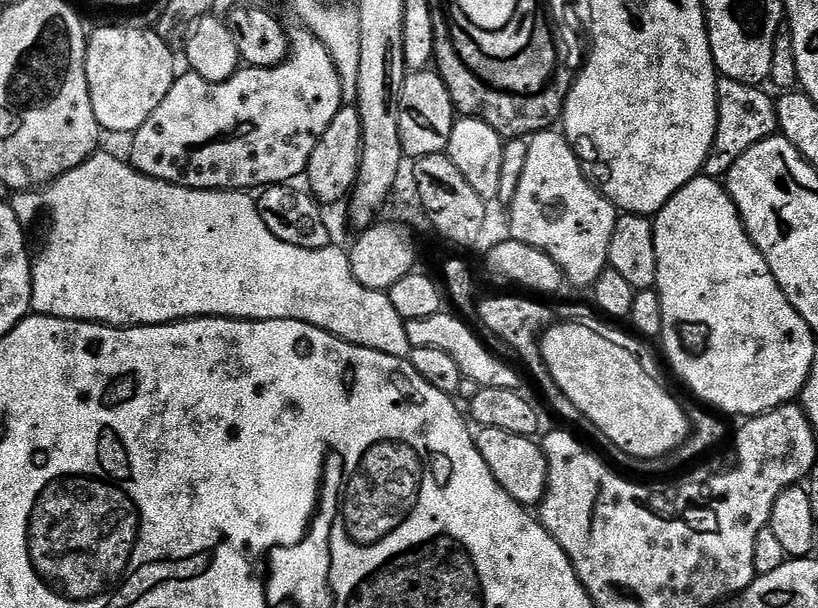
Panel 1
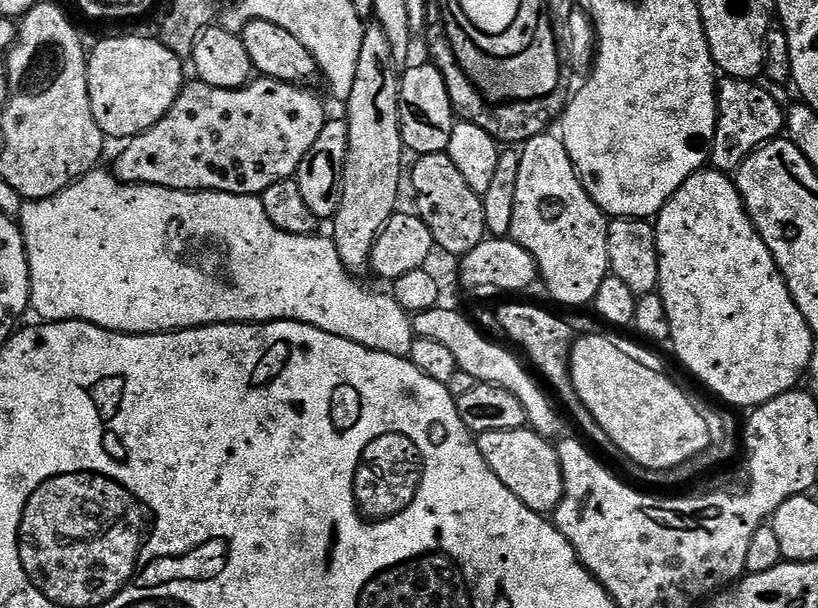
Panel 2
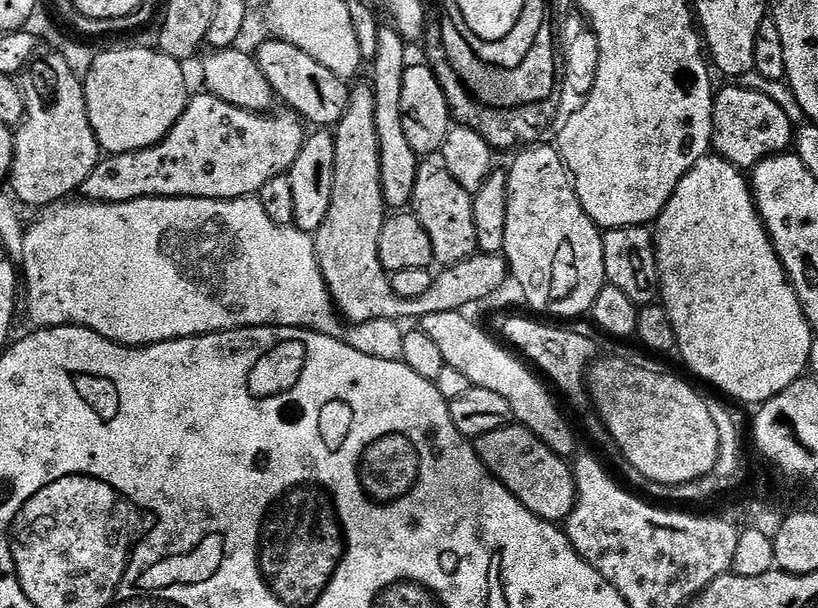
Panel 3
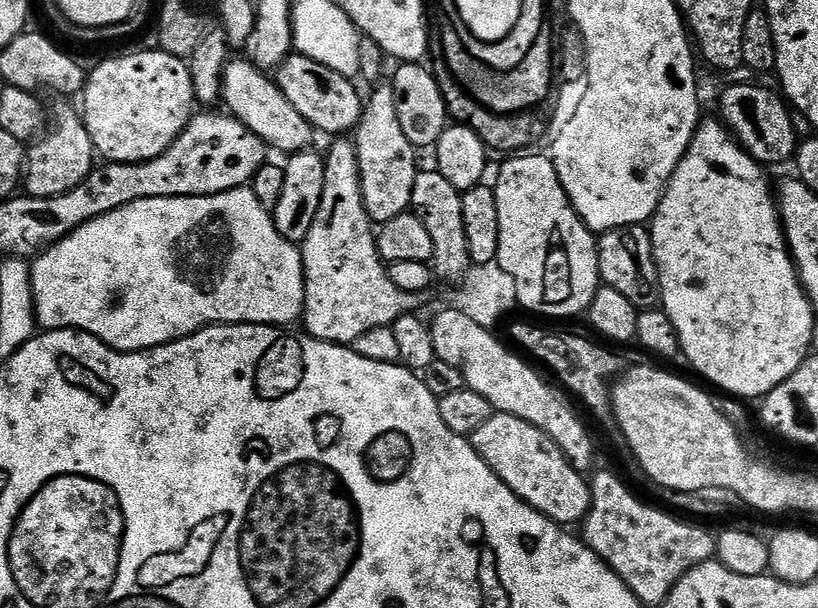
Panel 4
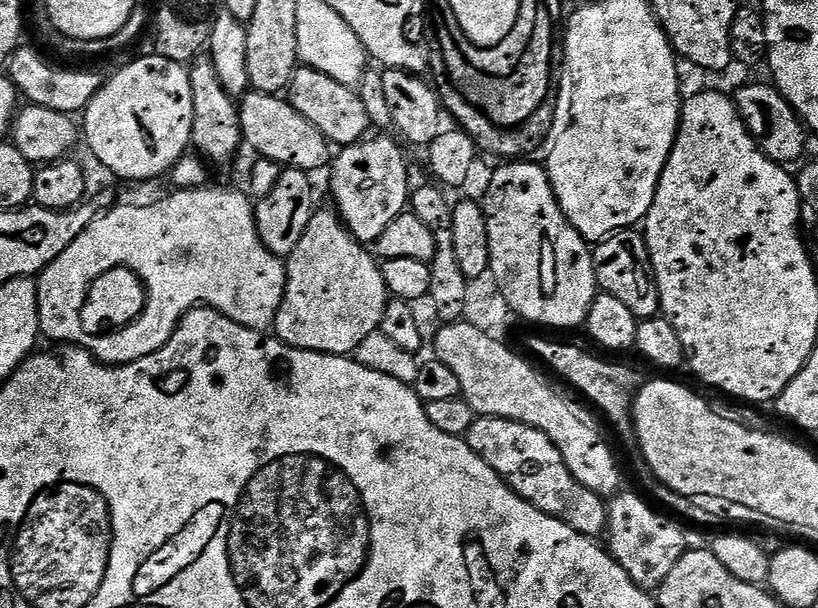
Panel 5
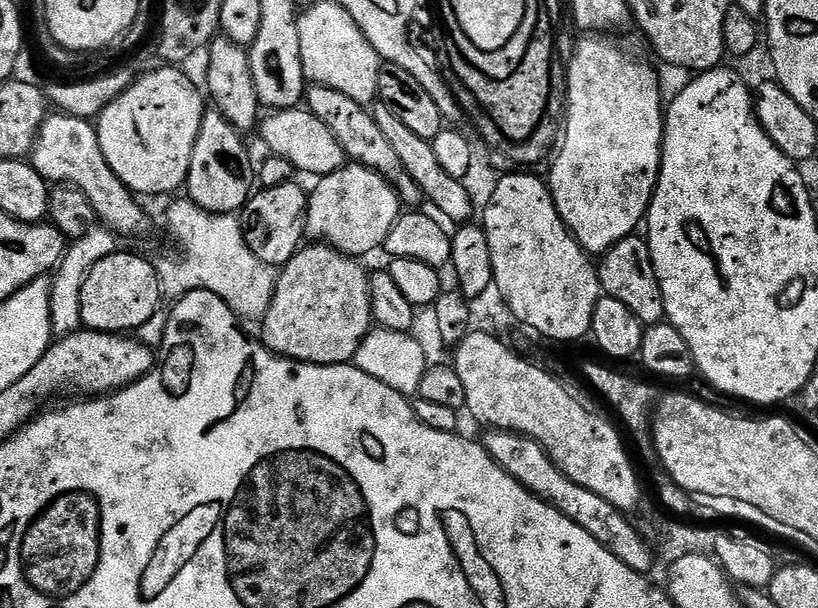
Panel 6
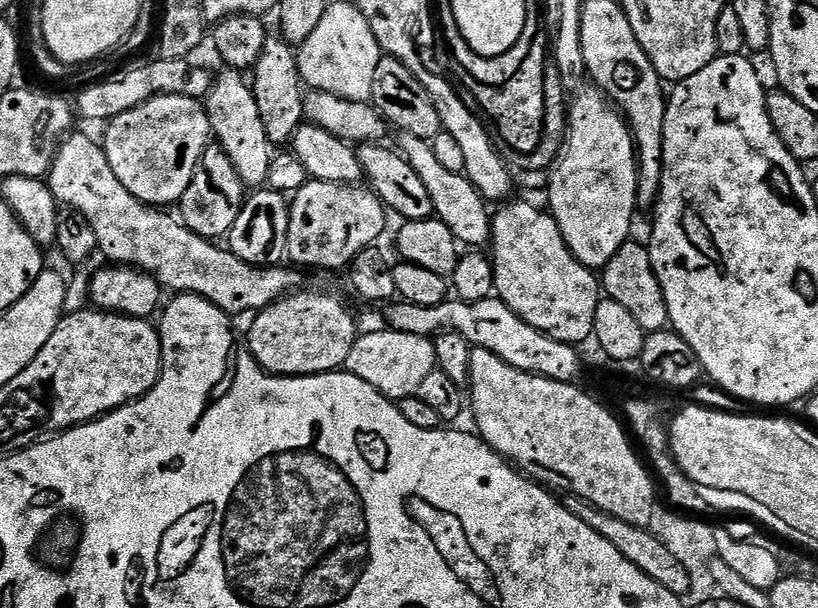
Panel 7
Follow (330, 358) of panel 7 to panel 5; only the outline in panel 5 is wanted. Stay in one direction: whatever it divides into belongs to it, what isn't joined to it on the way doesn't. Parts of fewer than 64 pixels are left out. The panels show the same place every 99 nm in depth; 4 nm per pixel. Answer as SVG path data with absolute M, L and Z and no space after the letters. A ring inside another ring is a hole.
M317 207L316 212L310 218L310 226L306 226L306 234L302 234L302 242L298 242L298 246L292 251L291 256L287 257L286 260L288 285L284 291L282 306L276 315L276 322L274 325L275 335L279 337L279 339L283 340L285 344L289 344L292 348L301 348L302 350L310 350L311 352L325 352L331 356L347 357L351 357L353 353L355 353L352 352L355 348L362 347L364 343L365 347L365 345L371 341L372 335L374 335L384 323L384 315L386 314L390 293L386 286L386 282L384 281L383 267L378 263L377 257L375 255L372 257L364 248L367 247L352 235L351 229L349 229L348 225L341 219L340 213L335 207Z

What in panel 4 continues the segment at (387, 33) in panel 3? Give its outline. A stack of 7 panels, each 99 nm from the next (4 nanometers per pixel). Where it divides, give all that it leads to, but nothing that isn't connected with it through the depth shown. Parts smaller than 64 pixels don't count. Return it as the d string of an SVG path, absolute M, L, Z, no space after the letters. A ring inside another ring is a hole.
M381 83L372 97L367 97L364 110L360 113L360 122L354 129L354 143L360 163L360 185L366 210L377 225L398 218L409 211L412 191L418 173L416 166L417 149L413 148L410 138L402 130L398 120L396 89L391 83Z

